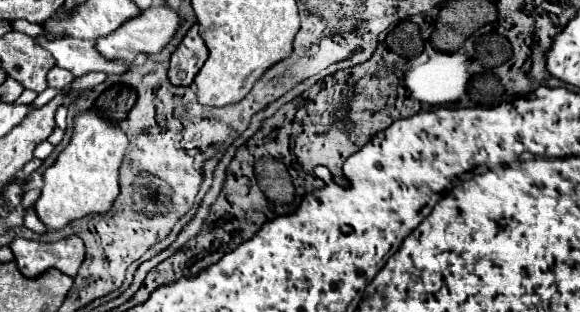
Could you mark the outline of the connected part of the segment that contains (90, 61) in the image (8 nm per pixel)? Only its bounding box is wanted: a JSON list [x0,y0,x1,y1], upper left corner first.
[36,37,128,77]

